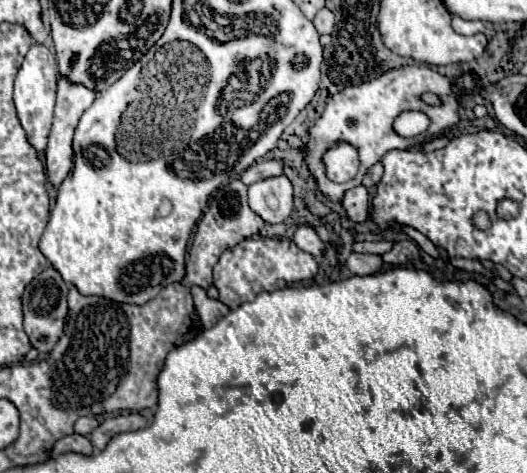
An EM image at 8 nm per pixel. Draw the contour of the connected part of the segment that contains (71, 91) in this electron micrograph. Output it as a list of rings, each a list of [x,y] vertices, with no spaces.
[[[60,76],[56,92],[58,92],[58,96],[56,96],[56,108],[54,108],[54,122],[52,122],[52,132],[48,136],[48,146],[46,146],[46,172],[48,172],[48,180],[58,188],[60,182],[68,176],[68,172],[72,168],[72,136],[74,136],[74,128],[78,126],[78,120],[84,114],[84,110],[102,92],[86,88],[82,84],[70,84],[70,80],[66,80],[66,76]]]

